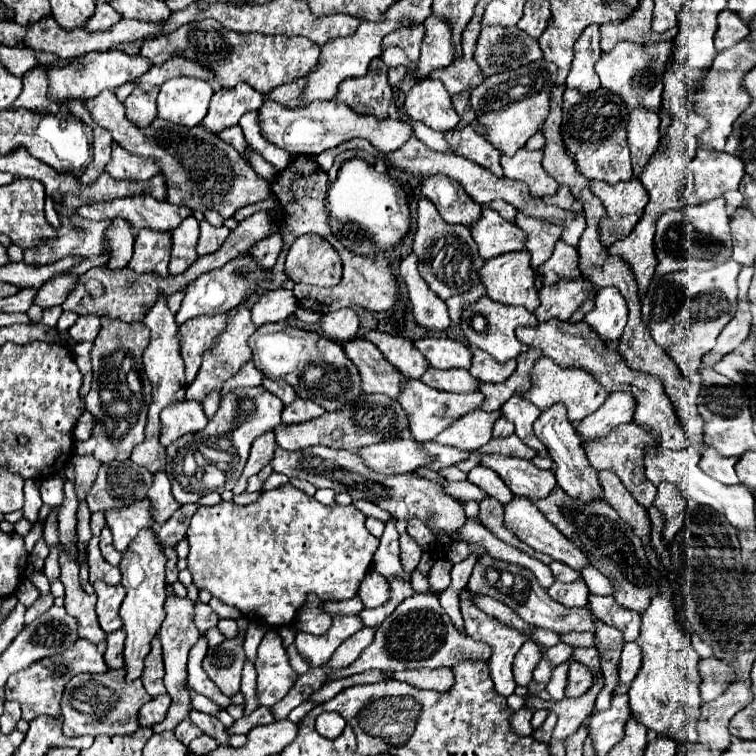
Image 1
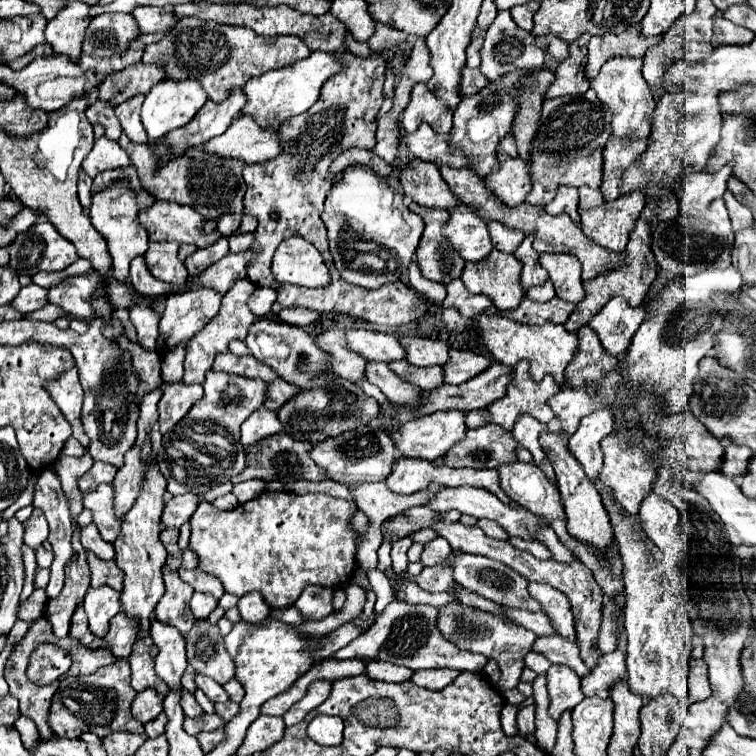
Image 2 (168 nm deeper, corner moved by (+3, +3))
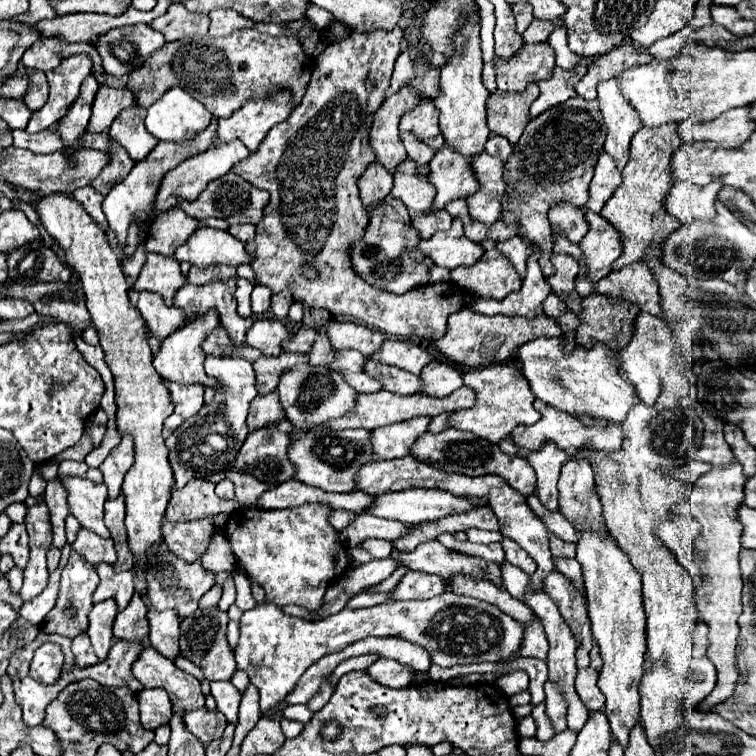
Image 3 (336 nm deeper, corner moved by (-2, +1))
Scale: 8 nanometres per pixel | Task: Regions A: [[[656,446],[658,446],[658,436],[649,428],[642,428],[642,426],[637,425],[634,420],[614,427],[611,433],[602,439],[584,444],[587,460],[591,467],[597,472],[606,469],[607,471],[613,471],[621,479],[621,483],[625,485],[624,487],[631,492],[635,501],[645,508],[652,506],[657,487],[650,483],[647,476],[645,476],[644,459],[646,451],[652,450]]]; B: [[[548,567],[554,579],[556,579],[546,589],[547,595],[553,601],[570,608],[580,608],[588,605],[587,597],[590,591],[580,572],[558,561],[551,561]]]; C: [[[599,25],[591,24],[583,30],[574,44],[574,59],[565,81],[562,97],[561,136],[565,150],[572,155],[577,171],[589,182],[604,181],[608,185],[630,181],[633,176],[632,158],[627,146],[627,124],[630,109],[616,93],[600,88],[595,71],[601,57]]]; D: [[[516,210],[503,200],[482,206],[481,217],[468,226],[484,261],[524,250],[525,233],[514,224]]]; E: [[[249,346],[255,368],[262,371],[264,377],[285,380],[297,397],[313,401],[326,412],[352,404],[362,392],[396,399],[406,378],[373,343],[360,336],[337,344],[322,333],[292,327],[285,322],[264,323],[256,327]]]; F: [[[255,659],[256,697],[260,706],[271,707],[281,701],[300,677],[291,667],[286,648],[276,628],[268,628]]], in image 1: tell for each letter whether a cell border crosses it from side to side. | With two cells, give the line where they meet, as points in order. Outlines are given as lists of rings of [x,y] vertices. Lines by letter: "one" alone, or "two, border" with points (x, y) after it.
A: one
B: two, border (582, 578), (571, 582), (556, 580)
C: two, border (566, 88), (576, 88), (582, 93), (600, 88)
D: two, border (487, 206), (496, 210), (507, 221), (513, 222)
E: two, border (342, 344), (342, 351), (354, 365), (359, 375), (362, 391)
F: one

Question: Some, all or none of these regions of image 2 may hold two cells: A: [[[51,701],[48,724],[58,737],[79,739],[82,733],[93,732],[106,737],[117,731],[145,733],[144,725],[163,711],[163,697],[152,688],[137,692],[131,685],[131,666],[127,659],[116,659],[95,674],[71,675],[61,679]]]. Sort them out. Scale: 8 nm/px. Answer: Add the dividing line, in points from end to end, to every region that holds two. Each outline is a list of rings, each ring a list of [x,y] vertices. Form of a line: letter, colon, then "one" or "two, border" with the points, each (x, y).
A: two, border (137, 692), (131, 702), (130, 713), (143, 725)

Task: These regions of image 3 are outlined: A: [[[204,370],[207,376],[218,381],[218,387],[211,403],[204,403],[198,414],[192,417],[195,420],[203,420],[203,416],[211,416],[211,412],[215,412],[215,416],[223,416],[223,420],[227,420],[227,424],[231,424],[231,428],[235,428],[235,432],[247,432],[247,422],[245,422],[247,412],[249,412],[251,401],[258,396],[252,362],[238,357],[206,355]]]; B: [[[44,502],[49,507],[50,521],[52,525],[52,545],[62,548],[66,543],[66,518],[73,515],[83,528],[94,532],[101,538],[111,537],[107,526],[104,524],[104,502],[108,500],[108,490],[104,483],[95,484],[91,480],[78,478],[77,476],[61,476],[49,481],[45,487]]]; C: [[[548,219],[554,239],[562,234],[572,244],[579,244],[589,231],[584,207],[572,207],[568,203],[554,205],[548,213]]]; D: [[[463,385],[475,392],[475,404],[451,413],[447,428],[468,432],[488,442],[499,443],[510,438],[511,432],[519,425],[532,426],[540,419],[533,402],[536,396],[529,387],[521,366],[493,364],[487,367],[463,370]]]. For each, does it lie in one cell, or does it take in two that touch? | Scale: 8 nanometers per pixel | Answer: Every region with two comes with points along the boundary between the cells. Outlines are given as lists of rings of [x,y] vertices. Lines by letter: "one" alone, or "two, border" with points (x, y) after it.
A: one
B: two, border (57, 478), (65, 492), (70, 514)
C: one
D: one

